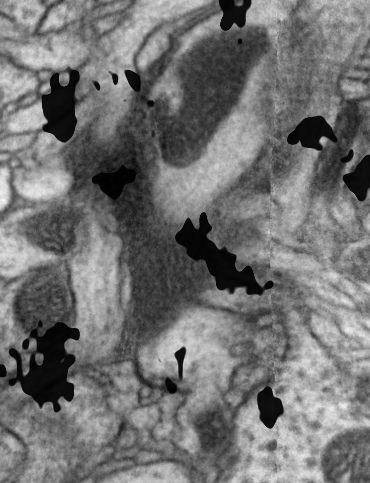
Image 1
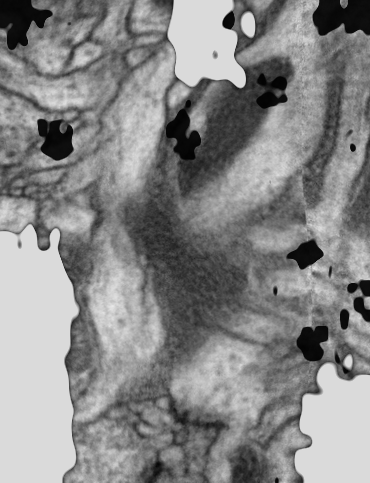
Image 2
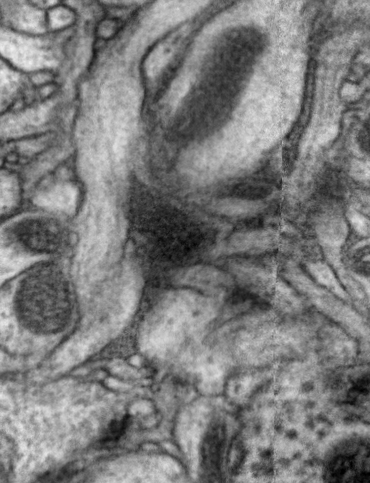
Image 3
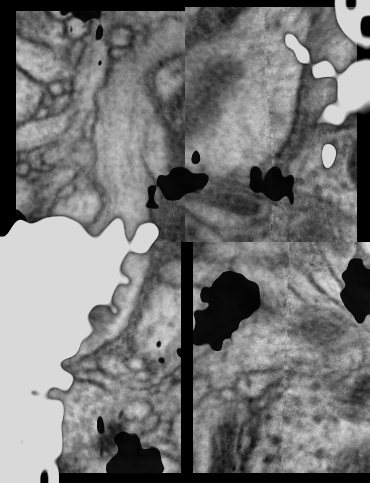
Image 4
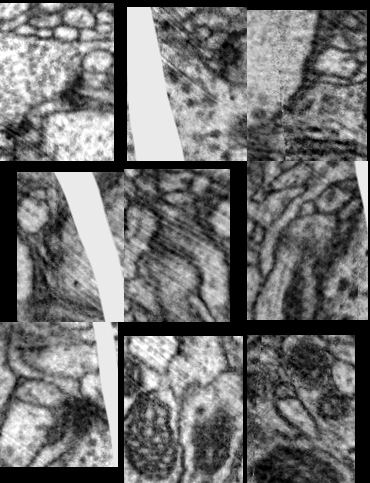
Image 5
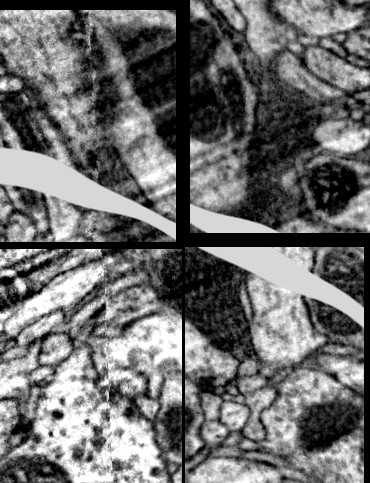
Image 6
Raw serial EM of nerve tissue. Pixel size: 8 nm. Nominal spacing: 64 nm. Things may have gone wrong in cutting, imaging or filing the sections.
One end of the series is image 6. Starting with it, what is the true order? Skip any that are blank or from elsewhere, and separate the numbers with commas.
6, 1, 2, 3, 4, 5

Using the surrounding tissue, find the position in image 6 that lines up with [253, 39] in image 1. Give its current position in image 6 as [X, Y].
[115, 30]

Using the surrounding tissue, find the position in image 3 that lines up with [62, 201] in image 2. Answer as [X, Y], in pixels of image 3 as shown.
[45, 174]

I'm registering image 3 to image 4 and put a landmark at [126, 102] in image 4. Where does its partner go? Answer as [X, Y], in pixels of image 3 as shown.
[110, 97]

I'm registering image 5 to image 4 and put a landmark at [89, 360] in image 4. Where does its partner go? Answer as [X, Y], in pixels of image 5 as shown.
[56, 17]

